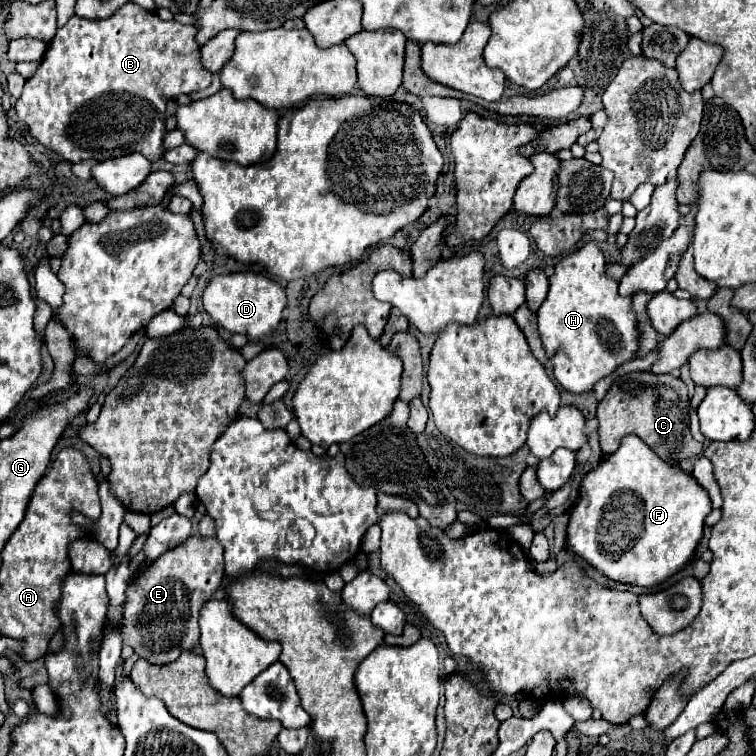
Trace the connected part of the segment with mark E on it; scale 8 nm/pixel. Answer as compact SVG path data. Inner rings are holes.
M195 535L175 547L173 551L163 553L159 559L143 565L127 587L127 599L121 607L121 623L113 627L105 621L103 635L99 639L97 651L103 645L103 639L117 631L123 639L123 645L131 645L133 651L147 659L153 665L169 665L179 659L181 653L193 651L199 643L199 611L201 605L213 597L223 579L223 549L215 537L203 539Z

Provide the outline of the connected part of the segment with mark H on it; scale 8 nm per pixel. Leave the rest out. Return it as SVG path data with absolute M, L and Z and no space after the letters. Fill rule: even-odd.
M589 241L581 249L563 257L549 277L549 293L537 311L537 325L547 361L553 363L555 379L571 393L591 391L597 381L615 371L621 363L635 357L637 351L637 319L631 311L631 299L623 299L617 291L619 283L605 275L605 259L599 247Z

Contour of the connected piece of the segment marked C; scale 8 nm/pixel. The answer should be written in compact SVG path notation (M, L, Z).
M633 371L617 377L597 407L599 443L603 453L617 451L625 435L641 437L661 459L677 465L681 459L697 457L703 445L691 437L689 431L689 397L681 379L671 375L655 375L649 371Z

